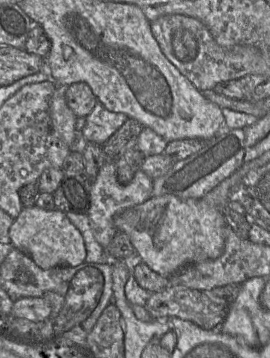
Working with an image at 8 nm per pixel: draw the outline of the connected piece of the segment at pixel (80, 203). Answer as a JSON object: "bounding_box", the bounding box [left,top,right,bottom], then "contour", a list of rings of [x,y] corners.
{"bounding_box":[53,174,91,214],"contour":[[[65,174],[53,193],[55,207],[63,212],[88,214],[91,206],[91,183],[84,174]]]}

